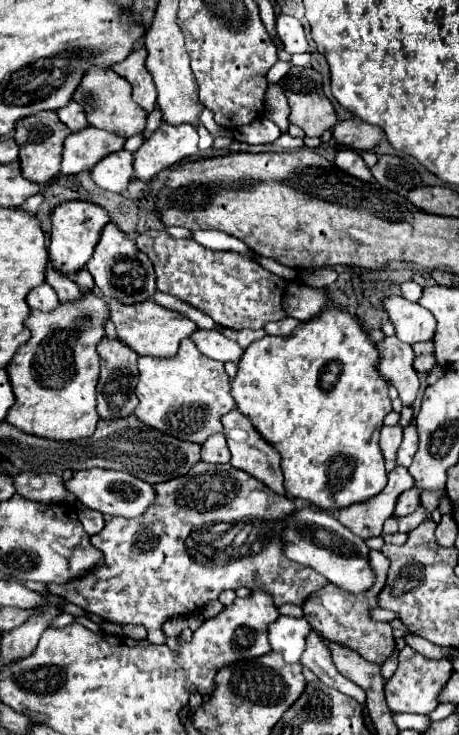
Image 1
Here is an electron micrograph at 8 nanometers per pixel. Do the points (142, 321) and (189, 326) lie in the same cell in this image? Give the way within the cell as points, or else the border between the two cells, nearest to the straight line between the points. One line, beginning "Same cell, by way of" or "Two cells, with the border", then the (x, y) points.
Same cell, by way of (170, 328)

